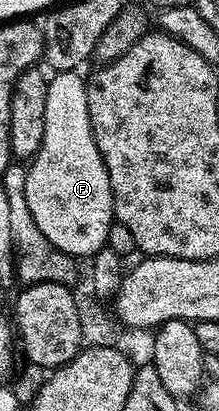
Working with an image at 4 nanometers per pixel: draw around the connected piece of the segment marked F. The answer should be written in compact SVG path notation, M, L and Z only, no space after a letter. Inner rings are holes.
M78 70L54 72L49 78L45 95L45 132L41 149L32 156L25 179L25 201L38 229L49 243L74 259L94 256L106 246L109 229L115 222L112 185L104 159L92 137L89 121L86 78Z

